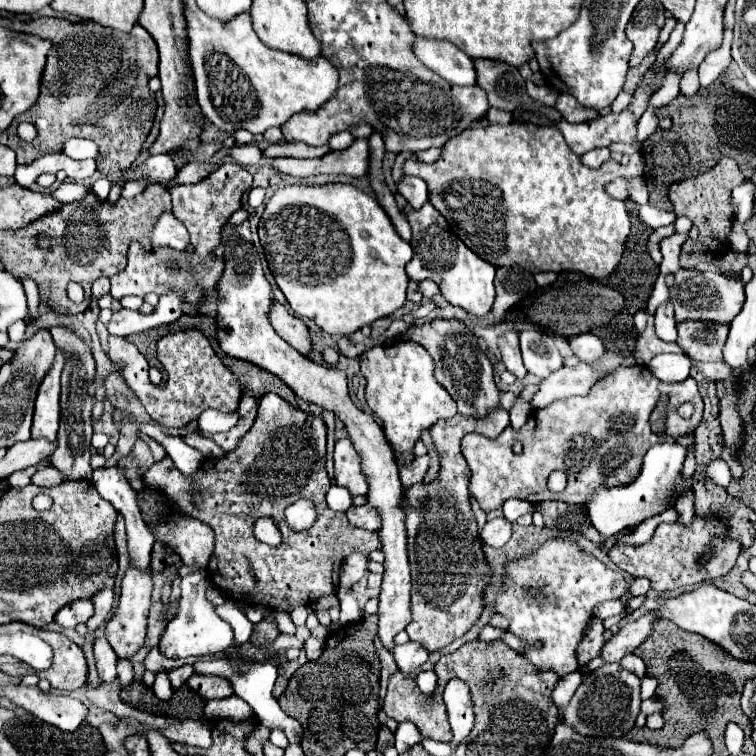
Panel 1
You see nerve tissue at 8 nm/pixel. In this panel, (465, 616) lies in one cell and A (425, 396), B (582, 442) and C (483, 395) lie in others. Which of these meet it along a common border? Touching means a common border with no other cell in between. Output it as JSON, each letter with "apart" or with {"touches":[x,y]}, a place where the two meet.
{"A":{"touches":[442,419]},"B":{"touches":[464,456]},"C":{"touches":[477,418]}}

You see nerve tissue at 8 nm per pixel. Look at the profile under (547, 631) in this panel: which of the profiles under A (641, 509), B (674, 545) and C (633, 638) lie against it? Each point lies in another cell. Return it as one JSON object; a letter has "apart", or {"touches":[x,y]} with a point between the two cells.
{"A":"apart","B":{"touches":[621,570]},"C":"apart"}

